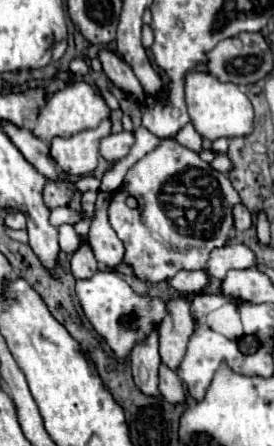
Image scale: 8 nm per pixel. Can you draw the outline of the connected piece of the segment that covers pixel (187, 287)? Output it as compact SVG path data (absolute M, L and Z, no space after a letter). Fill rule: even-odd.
M180 270L168 280L168 284L180 294L198 294L206 288L208 278L204 270Z

